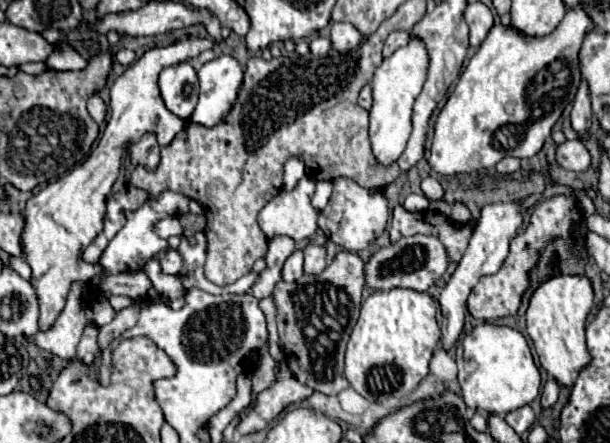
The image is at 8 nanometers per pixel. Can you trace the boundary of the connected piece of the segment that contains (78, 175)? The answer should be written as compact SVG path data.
M186 38L178 44L172 44L170 48L152 48L148 50L140 60L136 60L110 88L110 106L112 106L112 118L104 130L104 136L98 142L98 148L88 156L88 160L74 168L70 174L62 176L58 182L48 184L44 190L40 190L38 194L34 194L32 198L28 198L26 202L26 228L22 234L22 246L24 246L24 258L26 262L32 266L32 286L40 298L40 330L46 330L56 316L64 310L66 304L66 296L70 290L70 284L74 280L80 282L90 282L90 278L104 274L104 268L99 264L86 264L82 260L82 250L86 248L86 244L90 244L98 232L102 230L102 222L104 222L104 210L106 210L106 194L110 192L112 184L118 178L120 172L120 160L124 150L134 142L140 140L140 136L144 132L154 132L158 136L160 146L168 146L172 142L172 138L176 138L176 134L180 134L180 130L184 130L186 122L182 118L176 118L176 114L172 114L160 94L158 94L158 74L162 68L172 66L176 62L184 62L184 60L192 60L196 58L200 52L212 48L210 40L198 40L198 38Z

